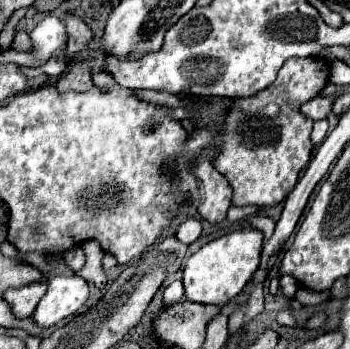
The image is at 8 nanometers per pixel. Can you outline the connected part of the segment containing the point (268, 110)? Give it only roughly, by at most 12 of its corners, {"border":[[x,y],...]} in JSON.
{"border":[[289,58],[235,100],[215,168],[233,206],[277,206],[313,156],[299,106],[329,80]]}

